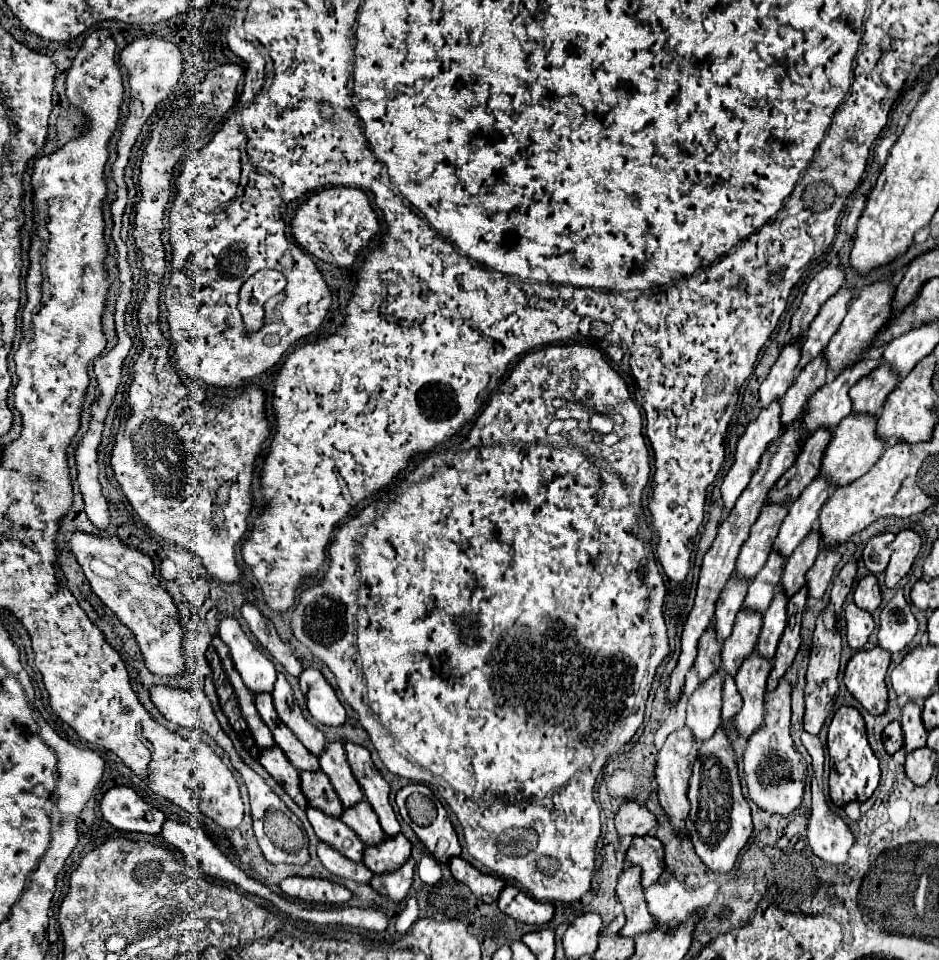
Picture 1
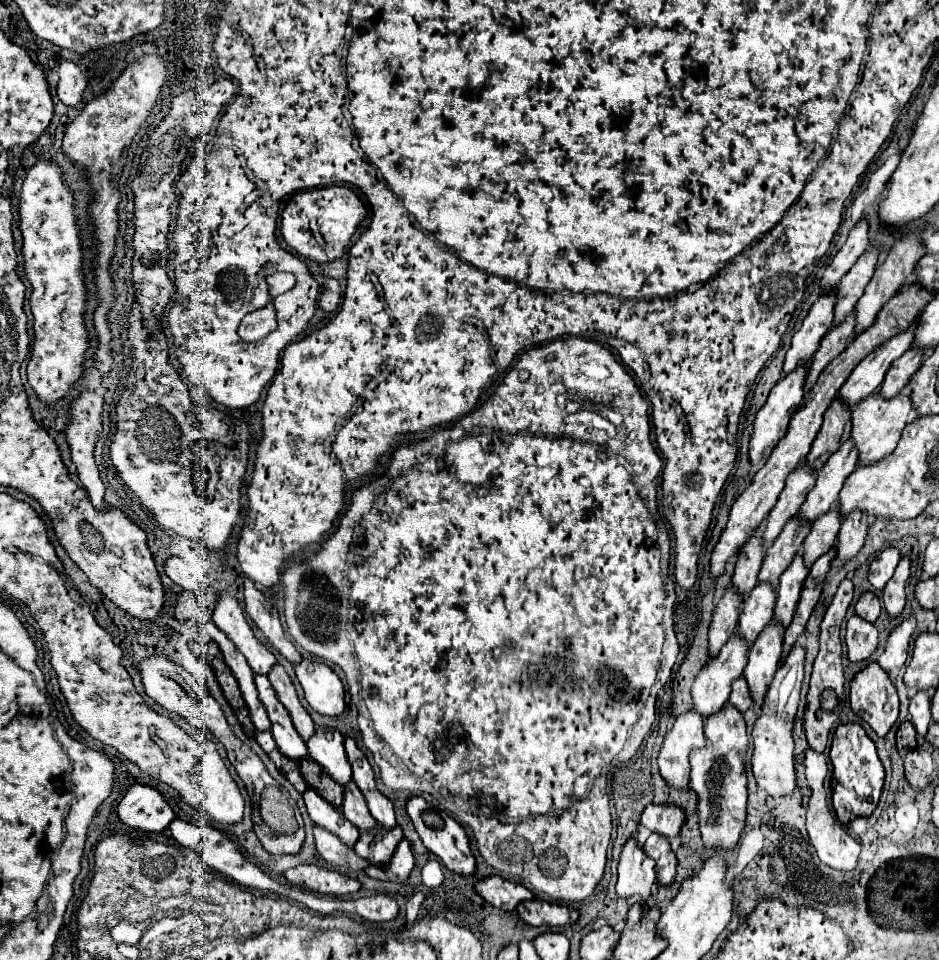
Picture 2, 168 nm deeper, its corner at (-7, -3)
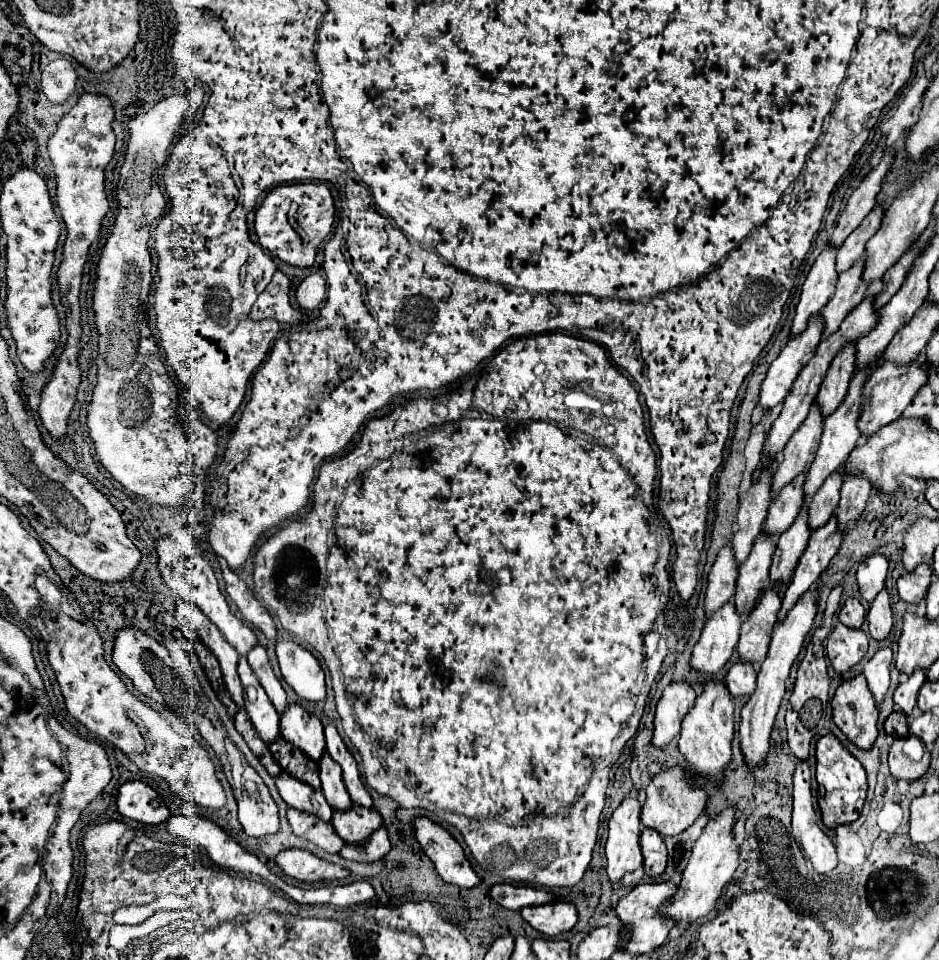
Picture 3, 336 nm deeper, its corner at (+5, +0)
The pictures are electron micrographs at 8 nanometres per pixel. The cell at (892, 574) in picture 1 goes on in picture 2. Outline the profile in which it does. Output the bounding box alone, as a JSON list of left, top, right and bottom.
[882,558,910,620]

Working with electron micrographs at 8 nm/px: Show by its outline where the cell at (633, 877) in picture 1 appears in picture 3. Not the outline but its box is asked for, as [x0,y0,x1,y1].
[606,797,642,881]

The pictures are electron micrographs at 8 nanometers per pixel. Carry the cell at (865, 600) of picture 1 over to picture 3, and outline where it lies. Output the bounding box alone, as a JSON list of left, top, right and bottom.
[838,597,866,627]

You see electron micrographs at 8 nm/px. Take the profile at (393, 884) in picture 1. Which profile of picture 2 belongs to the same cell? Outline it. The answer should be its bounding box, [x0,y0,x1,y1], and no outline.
[364,838,414,882]

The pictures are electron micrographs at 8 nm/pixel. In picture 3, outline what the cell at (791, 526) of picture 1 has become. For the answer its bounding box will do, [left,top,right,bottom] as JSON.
[804,371,868,499]

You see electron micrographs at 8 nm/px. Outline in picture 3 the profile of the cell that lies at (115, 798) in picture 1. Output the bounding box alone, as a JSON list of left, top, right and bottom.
[118,781,170,825]

